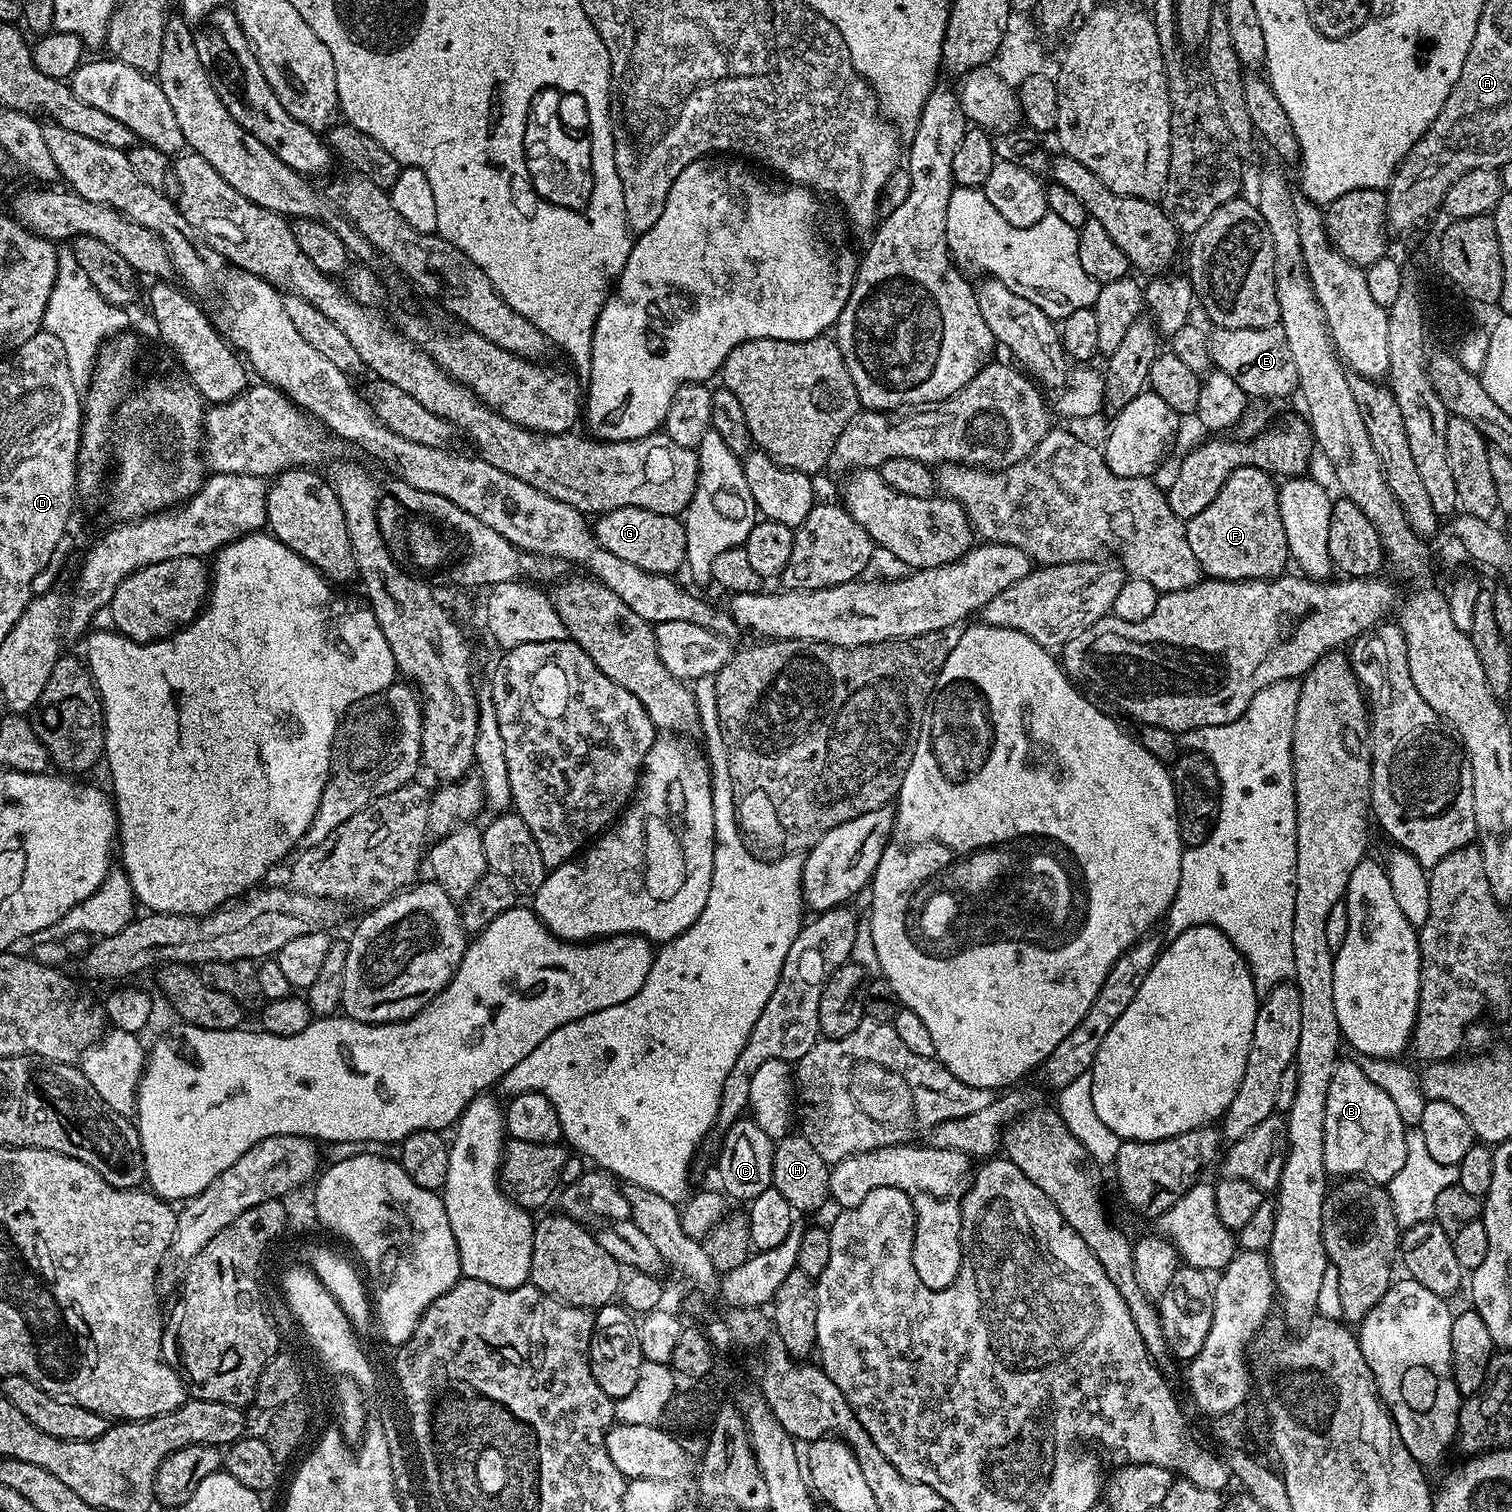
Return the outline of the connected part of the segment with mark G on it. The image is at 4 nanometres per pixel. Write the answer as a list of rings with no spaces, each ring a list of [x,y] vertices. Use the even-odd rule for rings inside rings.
[[[626,506],[597,515],[594,520],[594,535],[602,547],[610,550],[610,554],[647,572],[676,574],[680,567],[685,567],[686,534],[683,523],[676,516],[664,516],[653,510]]]

